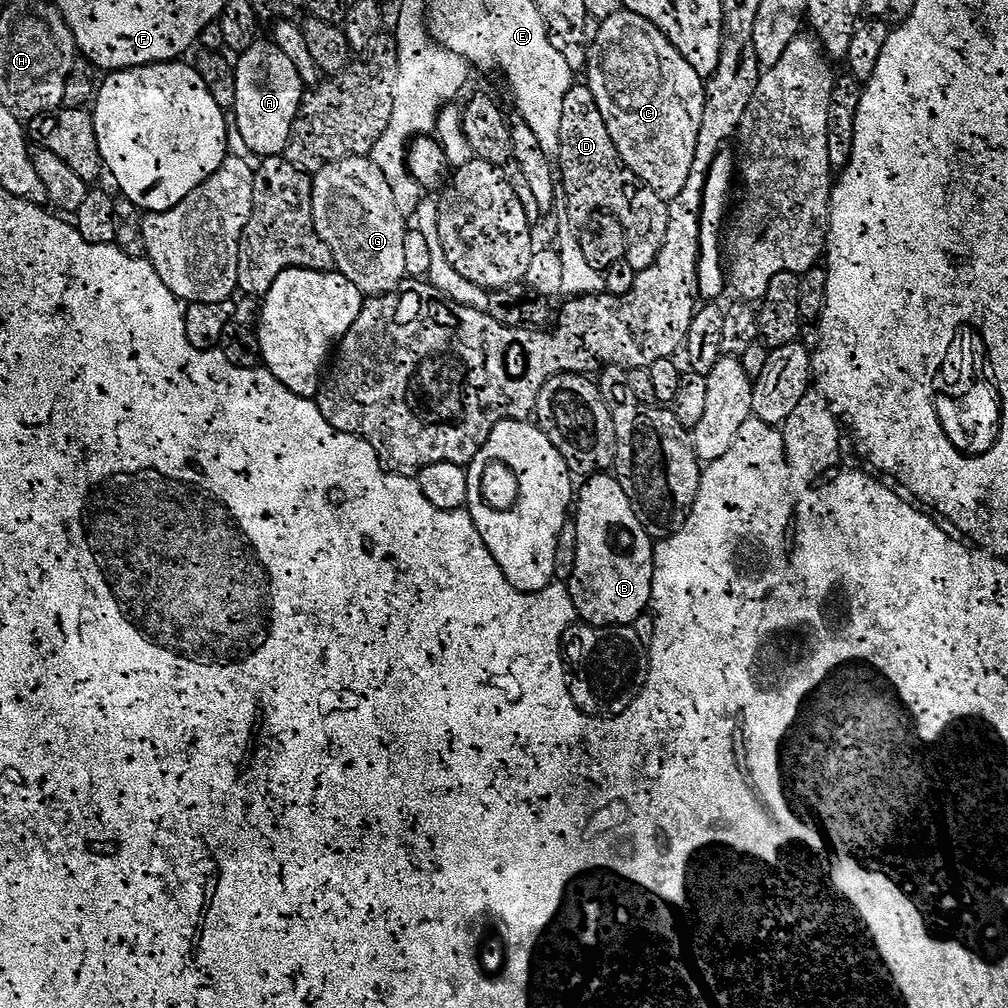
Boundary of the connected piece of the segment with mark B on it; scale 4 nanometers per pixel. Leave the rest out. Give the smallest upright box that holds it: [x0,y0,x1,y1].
[566,474,654,629]

